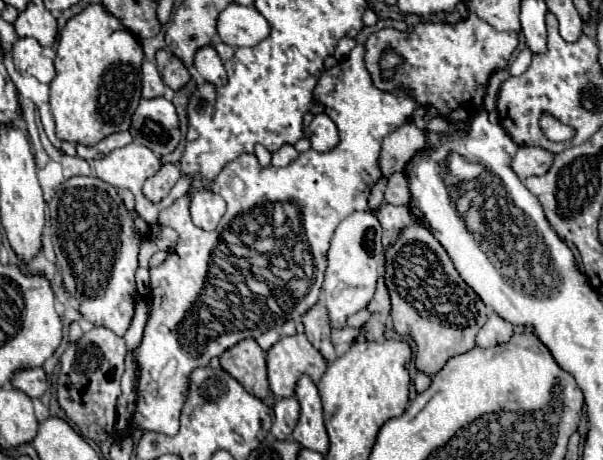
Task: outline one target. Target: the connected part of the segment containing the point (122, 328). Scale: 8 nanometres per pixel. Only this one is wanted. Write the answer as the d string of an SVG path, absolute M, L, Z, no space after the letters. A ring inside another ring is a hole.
M73 176L65 180L61 188L55 190L51 202L47 202L47 210L51 242L57 254L57 266L61 270L65 290L71 296L71 304L93 326L105 326L117 336L125 336L135 312L135 272L139 268L139 250L145 240L135 230L137 212L129 212L121 196L117 194L117 188L99 180L97 176Z

